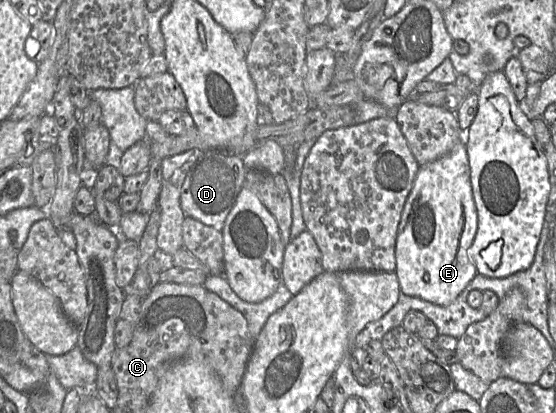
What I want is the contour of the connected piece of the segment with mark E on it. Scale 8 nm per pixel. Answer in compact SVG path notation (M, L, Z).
M463 137L452 150L421 165L404 205L396 237L396 270L401 292L440 306L452 303L476 276L469 256L478 227Z

